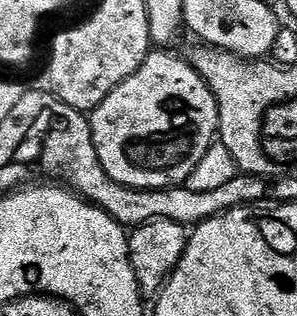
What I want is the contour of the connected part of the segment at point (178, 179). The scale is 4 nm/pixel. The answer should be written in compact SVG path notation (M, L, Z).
M171 50L151 51L145 58L145 62L141 62L139 69L129 78L125 78L125 82L121 82L121 86L113 89L101 102L101 106L97 106L95 111L90 113L89 119L91 144L97 150L97 158L101 162L101 166L105 166L105 174L109 174L109 178L130 188L174 188L186 185L189 174L193 174L193 170L197 170L197 162L201 162L201 158L205 158L205 150L209 150L211 145L216 143L219 134L219 111L213 90L209 90L205 78L201 78L201 74L197 74L195 67L186 58L182 55L174 56Z

